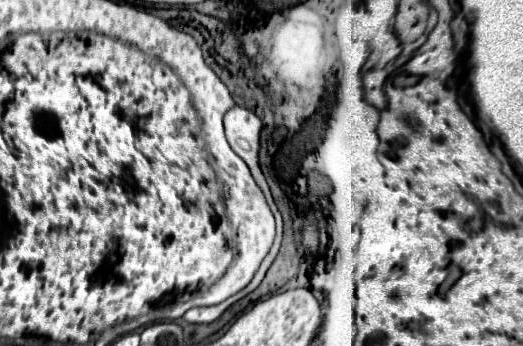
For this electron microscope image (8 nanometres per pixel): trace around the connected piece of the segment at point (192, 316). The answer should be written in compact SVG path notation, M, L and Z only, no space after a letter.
M253 282L245 288L245 290L241 290L241 292L237 292L237 294L233 294L231 298L227 298L225 302L221 302L221 304L215 304L215 306L205 306L205 308L191 308L191 310L187 310L185 314L183 314L183 320L187 320L187 322L193 322L193 324L209 324L209 322L215 322L231 304L235 304L237 300L241 300L241 298L245 298L251 290L253 290L255 286L253 286Z

